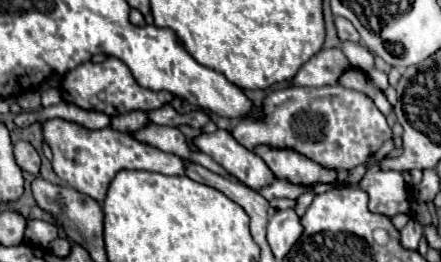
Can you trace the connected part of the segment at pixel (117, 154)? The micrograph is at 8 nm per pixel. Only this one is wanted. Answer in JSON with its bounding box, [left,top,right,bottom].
[43,119,187,203]

